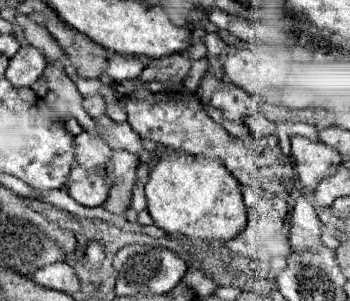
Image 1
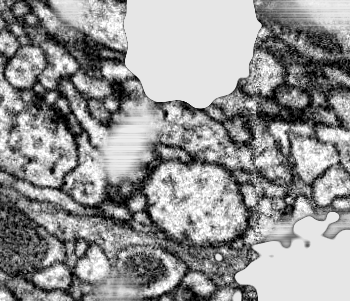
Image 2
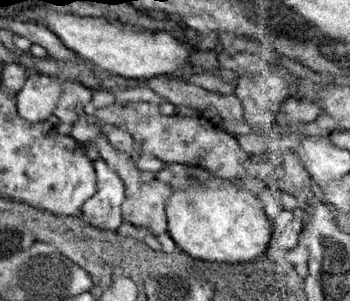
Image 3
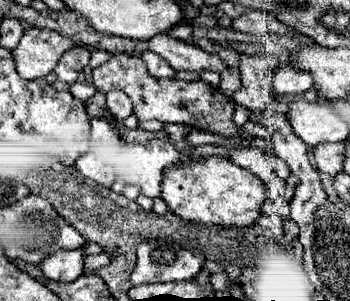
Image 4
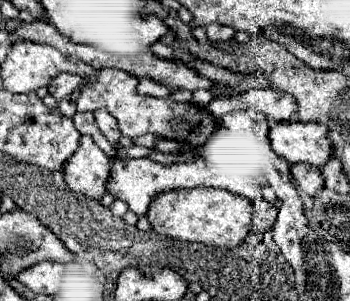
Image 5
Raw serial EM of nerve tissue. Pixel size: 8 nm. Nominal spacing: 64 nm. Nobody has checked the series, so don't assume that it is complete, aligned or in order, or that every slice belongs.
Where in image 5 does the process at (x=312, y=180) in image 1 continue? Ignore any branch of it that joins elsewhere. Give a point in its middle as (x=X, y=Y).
(x=297, y=142)

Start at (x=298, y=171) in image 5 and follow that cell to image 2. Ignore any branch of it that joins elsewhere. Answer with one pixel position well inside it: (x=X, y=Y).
(x=337, y=182)

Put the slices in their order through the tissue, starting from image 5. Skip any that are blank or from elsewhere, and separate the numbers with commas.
5, 4, 3, 2, 1

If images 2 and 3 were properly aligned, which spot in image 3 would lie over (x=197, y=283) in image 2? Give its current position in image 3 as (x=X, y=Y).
(x=224, y=300)

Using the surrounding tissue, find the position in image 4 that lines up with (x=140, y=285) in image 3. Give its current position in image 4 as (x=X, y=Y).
(x=130, y=245)

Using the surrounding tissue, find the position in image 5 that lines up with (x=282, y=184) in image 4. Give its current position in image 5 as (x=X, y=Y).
(x=267, y=206)

